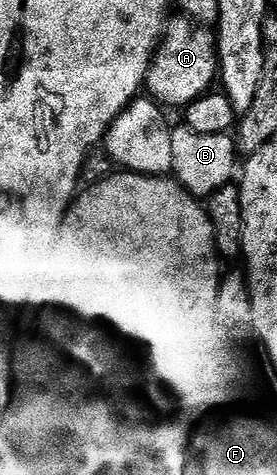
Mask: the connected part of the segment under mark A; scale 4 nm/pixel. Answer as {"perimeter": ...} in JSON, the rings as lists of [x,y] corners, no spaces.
{"perimeter":[[[170,18],[165,34],[161,36],[161,42],[157,45],[157,51],[153,54],[153,61],[149,65],[148,94],[165,105],[192,103],[198,96],[210,90],[212,83],[209,82],[212,79],[214,82],[219,75],[217,40],[214,32],[212,30],[209,32],[205,28],[208,26],[198,25],[192,18],[184,18]]]}

